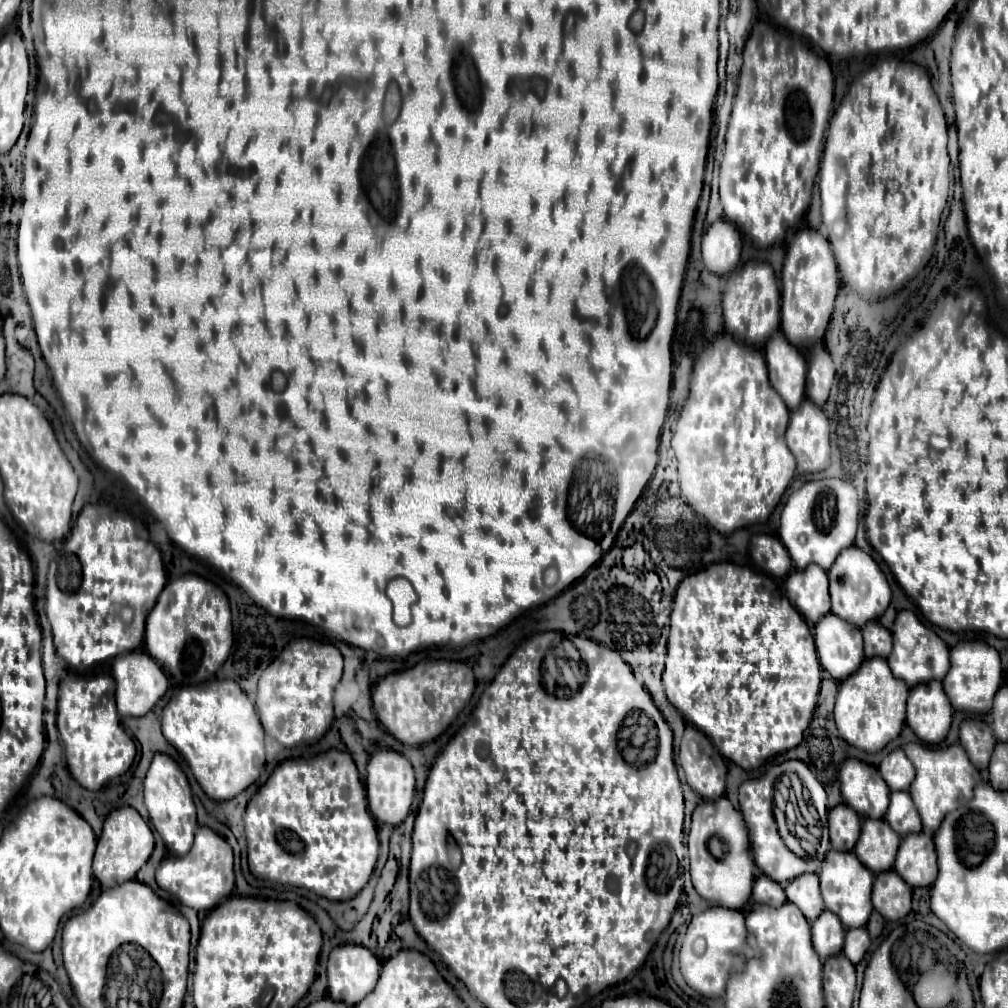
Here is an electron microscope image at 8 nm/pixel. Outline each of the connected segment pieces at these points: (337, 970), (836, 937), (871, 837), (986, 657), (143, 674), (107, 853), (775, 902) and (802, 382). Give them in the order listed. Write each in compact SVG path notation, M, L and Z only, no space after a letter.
M336 946L328 958L328 996L356 1006L380 978L378 958L364 946Z
M824 910L812 922L812 946L818 952L820 960L830 958L830 954L840 954L844 934L846 930L842 922L838 922L838 916L830 914L828 910Z
M864 820L862 834L856 842L854 854L858 860L874 874L882 870L892 870L894 858L900 846L900 836L886 826L886 820Z
M958 642L952 648L950 670L942 680L942 686L954 710L988 714L992 710L992 700L1000 688L1000 682L1002 682L1002 666L1000 666L1000 654L996 652L996 648L988 646L986 642Z
M134 650L130 654L122 654L114 660L112 666L112 678L116 682L116 706L120 716L146 716L154 704L166 694L168 690L168 678L160 670L160 666L142 650Z
M130 806L116 808L106 818L102 836L98 840L98 848L96 848L94 864L92 864L94 876L102 884L102 888L110 888L110 886L134 880L136 872L146 864L152 850L154 850L154 834L150 826L146 824L146 820Z
M758 876L754 882L754 890L752 890L752 900L758 904L768 904L768 906L782 906L786 902L786 892L784 886L770 880L768 876Z
M780 332L766 342L766 364L770 384L782 396L790 410L802 404L806 388L806 358Z

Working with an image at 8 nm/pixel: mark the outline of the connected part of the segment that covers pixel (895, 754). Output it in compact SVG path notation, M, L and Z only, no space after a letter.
M902 748L892 750L882 764L878 766L884 782L890 786L890 790L908 790L910 782L914 780L914 766L912 762L906 758Z

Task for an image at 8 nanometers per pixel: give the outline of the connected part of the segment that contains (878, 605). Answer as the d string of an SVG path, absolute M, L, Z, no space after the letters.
M852 546L838 554L834 566L828 570L830 578L830 596L832 596L832 614L838 618L862 628L870 620L880 620L890 604L890 586L878 564L860 548Z

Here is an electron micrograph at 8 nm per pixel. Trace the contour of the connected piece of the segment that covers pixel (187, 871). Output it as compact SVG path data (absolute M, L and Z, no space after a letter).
M202 826L196 830L194 846L186 856L170 856L162 860L162 864L156 870L156 882L162 890L174 894L184 906L190 906L194 910L212 910L214 906L222 904L234 890L232 864L234 854L228 842L214 830Z

